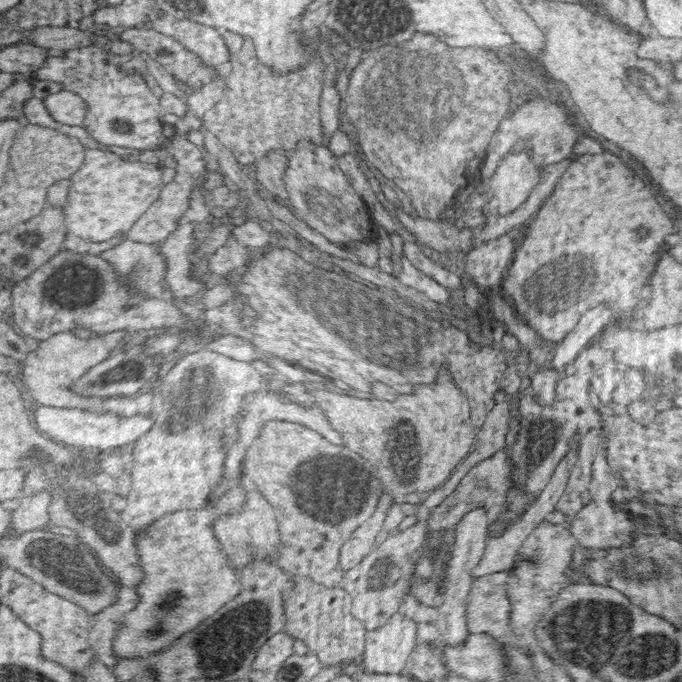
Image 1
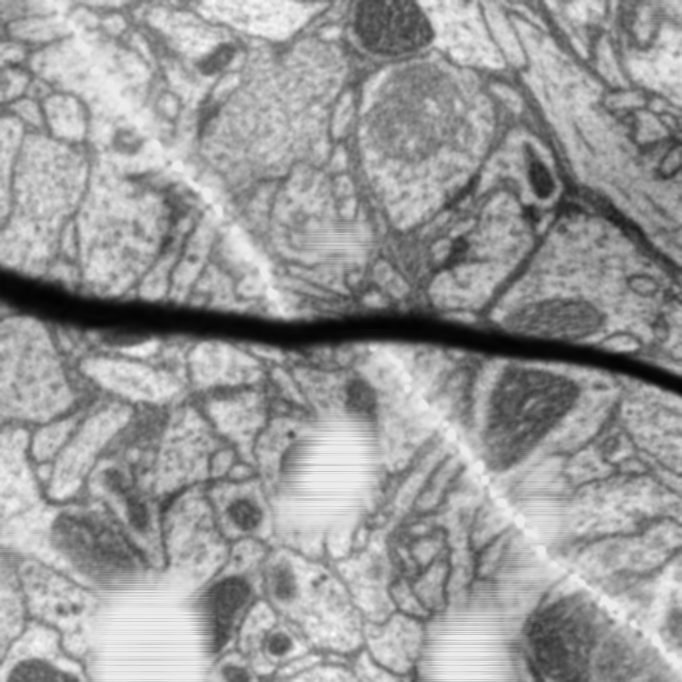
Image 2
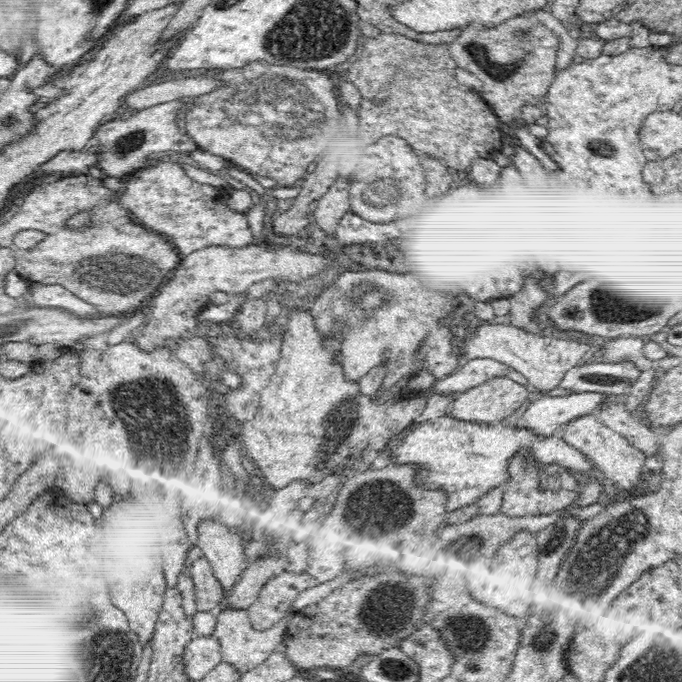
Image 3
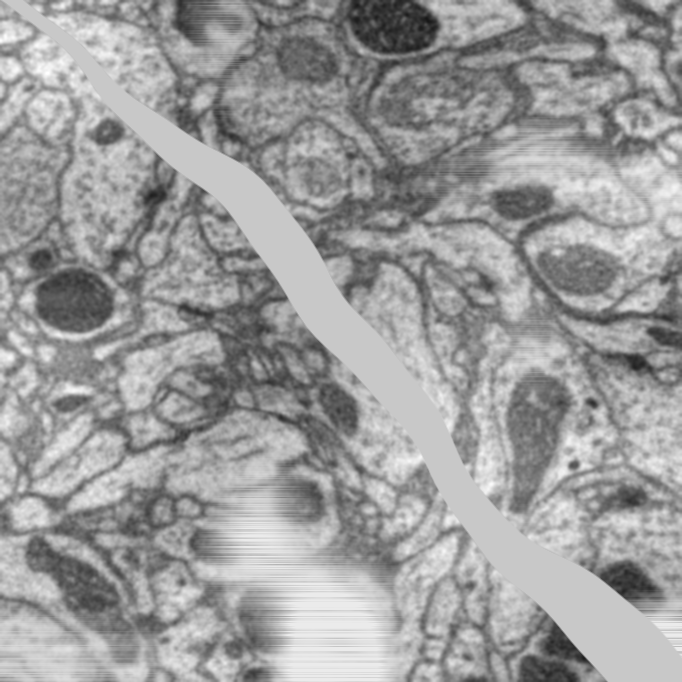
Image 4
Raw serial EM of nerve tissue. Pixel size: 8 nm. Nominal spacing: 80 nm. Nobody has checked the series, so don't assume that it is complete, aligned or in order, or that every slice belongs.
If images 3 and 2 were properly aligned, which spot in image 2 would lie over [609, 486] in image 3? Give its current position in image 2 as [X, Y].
[89, 483]

